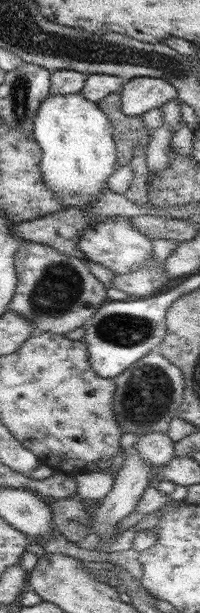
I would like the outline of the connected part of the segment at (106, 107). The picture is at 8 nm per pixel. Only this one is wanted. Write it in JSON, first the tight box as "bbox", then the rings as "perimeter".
{"bbox":[98,91,152,168],"perimeter":[[[121,91],[115,92],[98,102],[98,108],[112,125],[118,168],[130,164],[135,147],[140,146],[144,150],[149,145],[152,134],[151,129],[144,128],[141,117],[129,117],[120,110],[120,96]]]}

